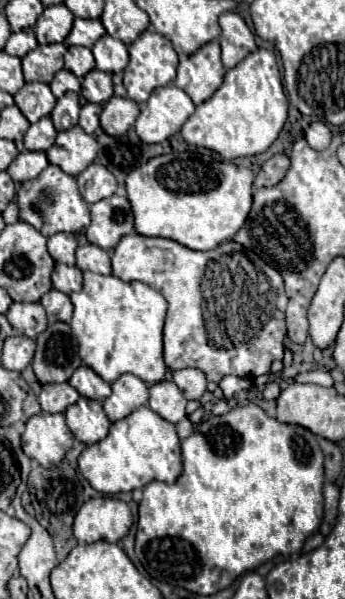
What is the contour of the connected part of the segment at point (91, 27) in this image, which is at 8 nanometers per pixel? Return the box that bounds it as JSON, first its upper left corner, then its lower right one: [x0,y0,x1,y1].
[65,19,107,47]

